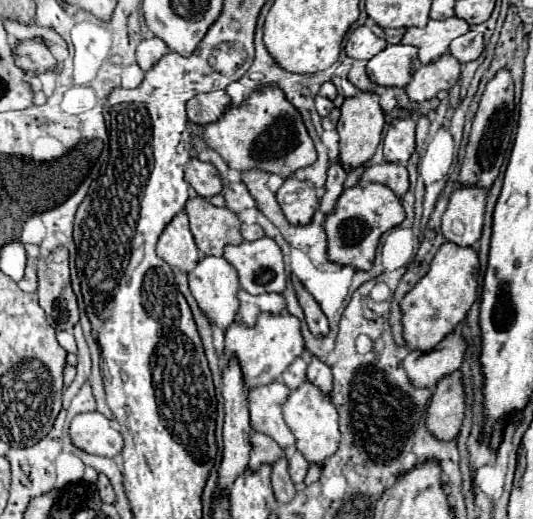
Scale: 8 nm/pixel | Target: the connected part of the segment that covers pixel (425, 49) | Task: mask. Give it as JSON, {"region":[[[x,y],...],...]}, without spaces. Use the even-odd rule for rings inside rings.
{"region":[[[451,17],[445,21],[429,21],[425,27],[409,27],[401,39],[403,45],[413,45],[419,49],[419,61],[423,65],[437,61],[443,53],[447,53],[449,43],[467,33],[469,25],[459,19]]]}

